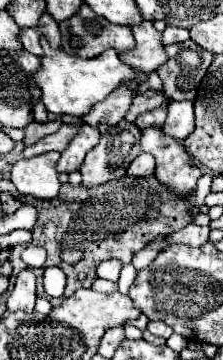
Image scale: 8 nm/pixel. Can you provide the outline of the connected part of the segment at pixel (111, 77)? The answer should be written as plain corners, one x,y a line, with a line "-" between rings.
41,39
43,57
41,67
33,73
33,81
41,89
41,101
49,113
55,115
73,115
83,117
87,115
97,103
101,103
113,89
117,89
123,81
131,81
135,77
133,69
119,61
117,51
109,49
93,59
81,59
67,55
63,49
53,49
45,39

